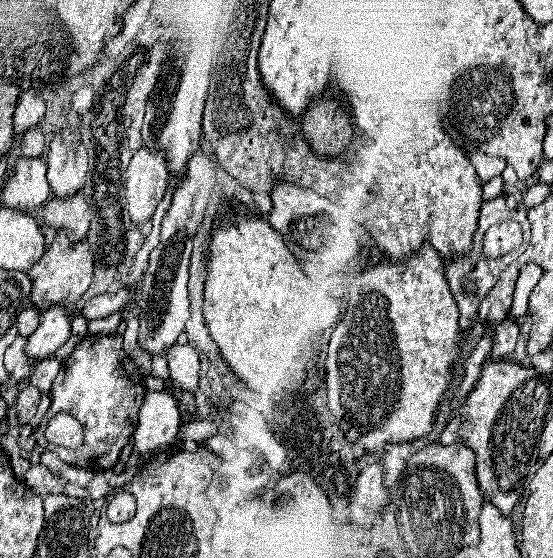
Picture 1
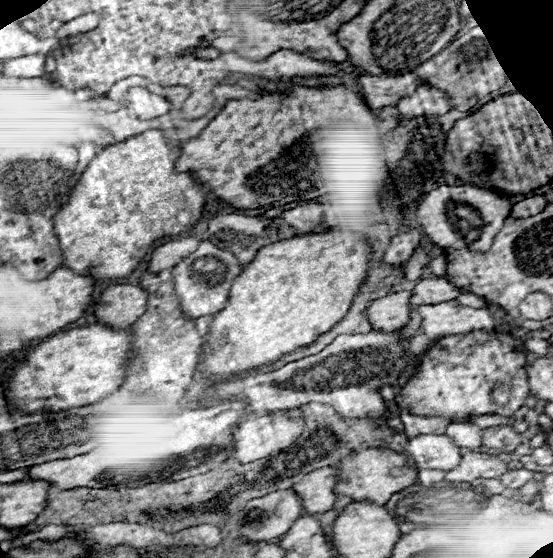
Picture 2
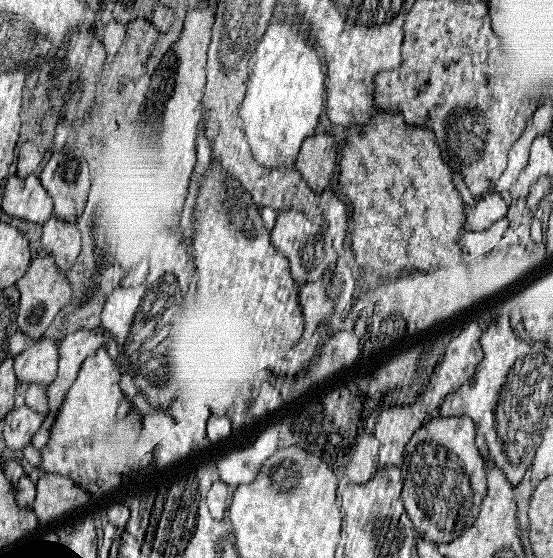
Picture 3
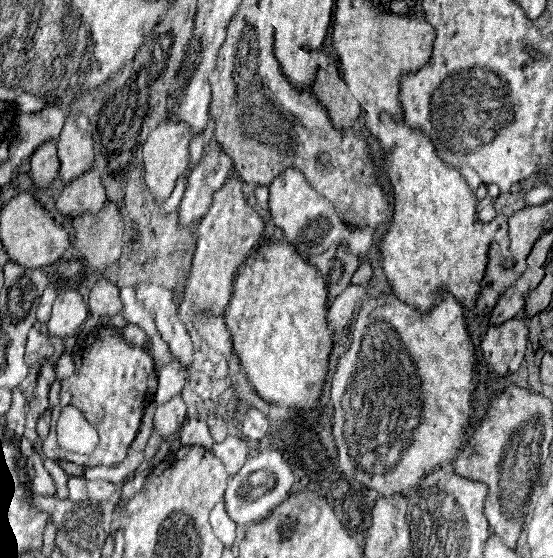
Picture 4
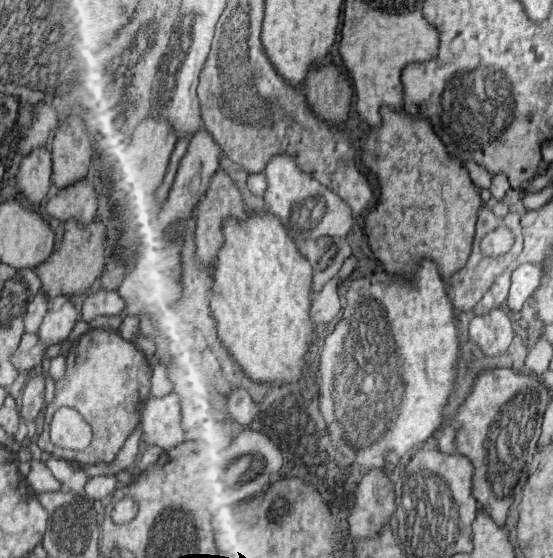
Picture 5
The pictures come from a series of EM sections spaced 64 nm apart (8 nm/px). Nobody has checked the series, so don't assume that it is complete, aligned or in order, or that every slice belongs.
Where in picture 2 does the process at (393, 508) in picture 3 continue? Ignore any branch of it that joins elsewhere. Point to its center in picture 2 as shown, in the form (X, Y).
(472, 66)

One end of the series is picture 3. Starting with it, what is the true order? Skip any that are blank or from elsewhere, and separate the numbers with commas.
3, 2, 1, 5, 4

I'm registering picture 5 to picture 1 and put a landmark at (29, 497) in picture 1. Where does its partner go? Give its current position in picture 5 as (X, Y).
(35, 495)

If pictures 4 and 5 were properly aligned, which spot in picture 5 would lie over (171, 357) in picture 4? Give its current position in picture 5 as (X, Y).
(167, 356)

